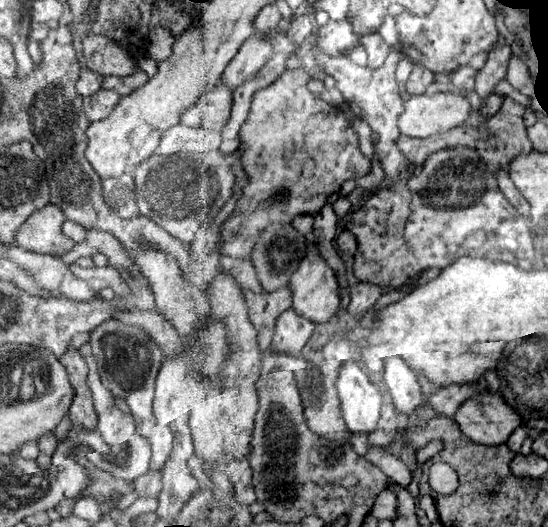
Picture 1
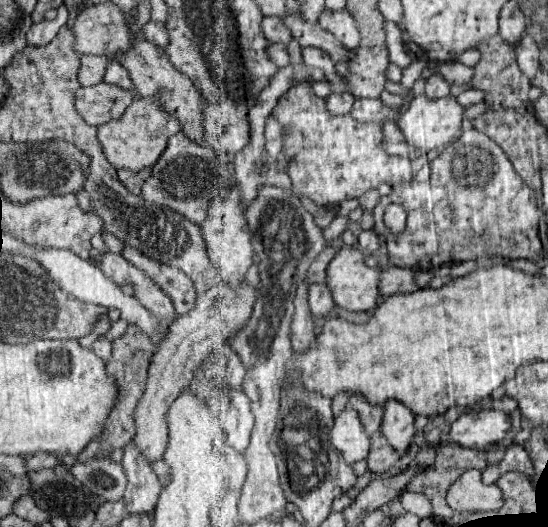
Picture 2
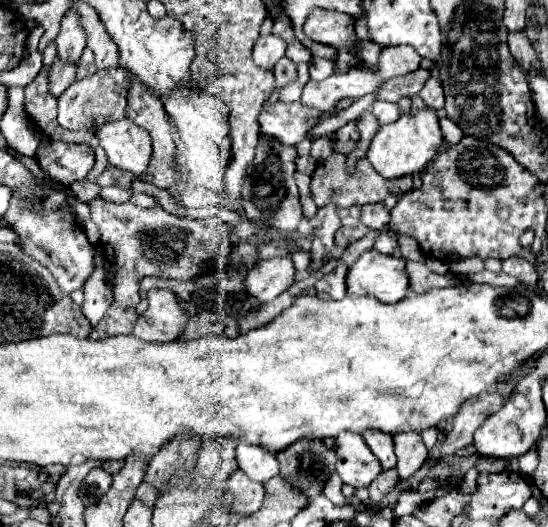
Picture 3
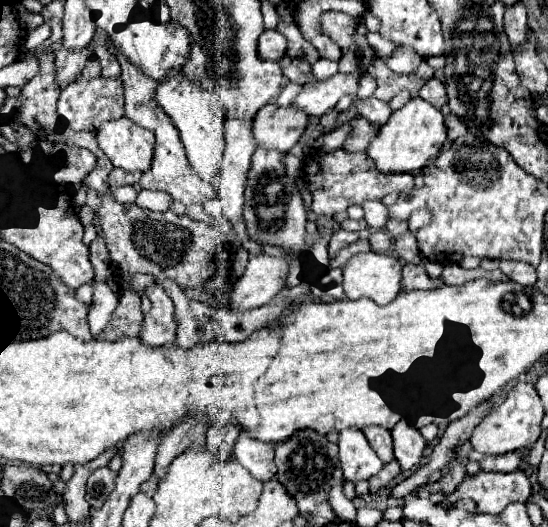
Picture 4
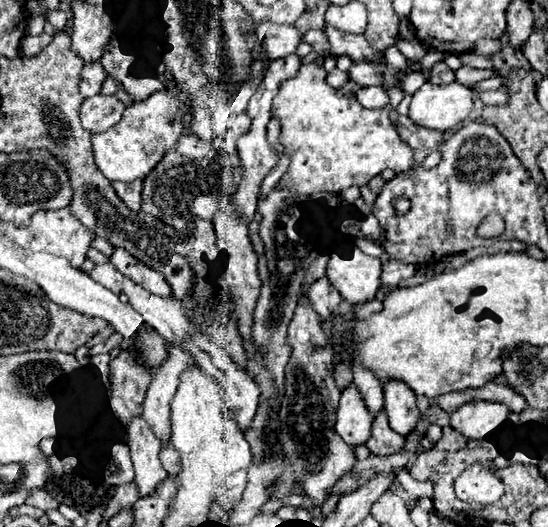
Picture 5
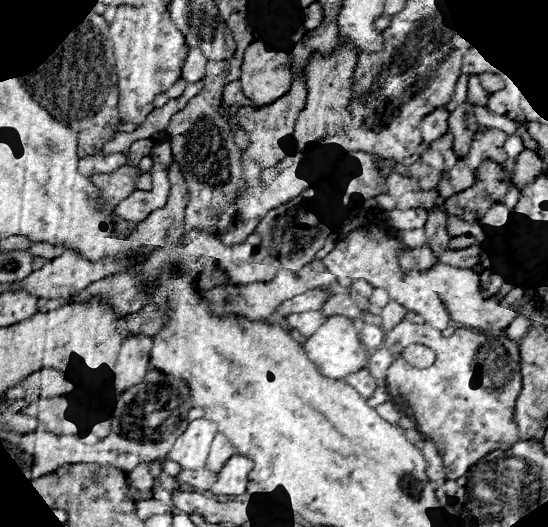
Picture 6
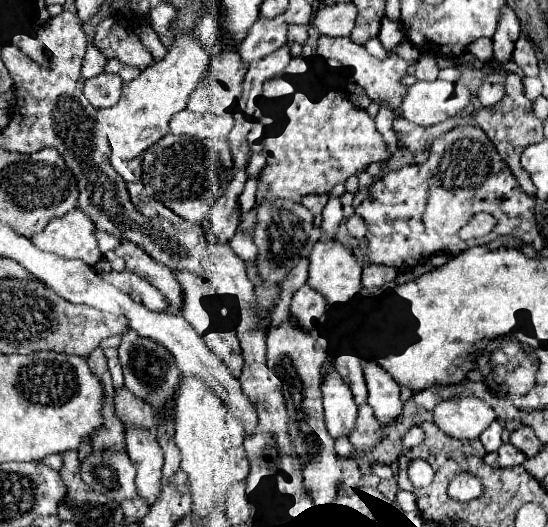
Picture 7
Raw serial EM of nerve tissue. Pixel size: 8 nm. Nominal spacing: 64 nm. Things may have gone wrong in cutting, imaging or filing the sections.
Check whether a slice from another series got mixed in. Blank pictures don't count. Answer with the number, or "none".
none

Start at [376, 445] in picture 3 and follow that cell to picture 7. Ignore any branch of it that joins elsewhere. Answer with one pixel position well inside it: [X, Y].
[348, 365]

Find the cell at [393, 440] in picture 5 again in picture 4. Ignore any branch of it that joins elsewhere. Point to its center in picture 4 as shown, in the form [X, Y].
[381, 481]

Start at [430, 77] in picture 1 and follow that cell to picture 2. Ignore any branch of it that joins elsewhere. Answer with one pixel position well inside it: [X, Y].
[436, 88]

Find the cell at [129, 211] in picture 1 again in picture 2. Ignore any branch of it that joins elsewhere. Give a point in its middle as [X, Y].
[132, 181]

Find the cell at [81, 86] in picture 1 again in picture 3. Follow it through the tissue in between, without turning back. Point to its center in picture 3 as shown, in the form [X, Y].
[86, 66]

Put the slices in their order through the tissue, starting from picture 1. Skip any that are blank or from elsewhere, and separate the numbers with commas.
1, 7, 5, 2, 6, 4, 3

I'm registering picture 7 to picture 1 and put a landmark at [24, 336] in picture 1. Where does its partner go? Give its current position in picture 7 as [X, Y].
[49, 343]

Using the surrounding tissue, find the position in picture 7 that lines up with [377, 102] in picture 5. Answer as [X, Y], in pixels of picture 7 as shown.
[363, 102]

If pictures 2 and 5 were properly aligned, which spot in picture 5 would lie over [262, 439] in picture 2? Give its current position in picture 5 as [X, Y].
[268, 428]

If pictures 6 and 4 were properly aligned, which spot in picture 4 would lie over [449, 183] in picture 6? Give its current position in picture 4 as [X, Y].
[329, 63]

